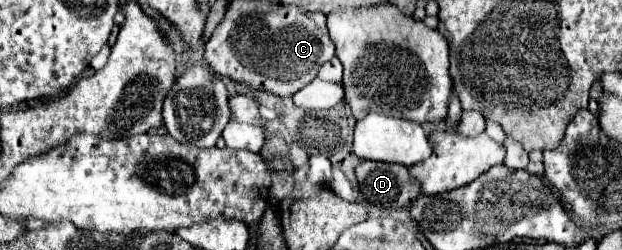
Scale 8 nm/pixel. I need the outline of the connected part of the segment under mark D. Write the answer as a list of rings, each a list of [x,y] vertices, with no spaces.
[[[361,161],[355,167],[355,177],[363,199],[383,209],[407,209],[421,193],[409,169],[397,163]]]

